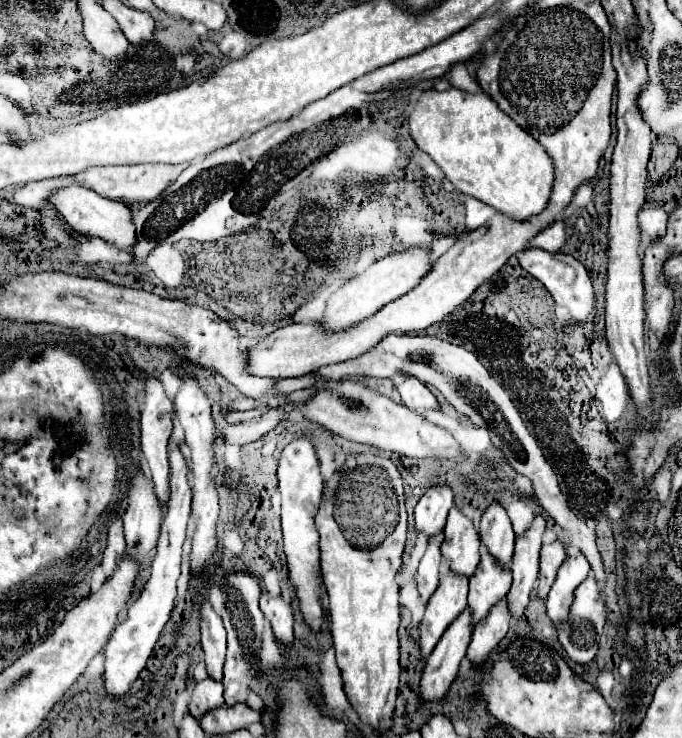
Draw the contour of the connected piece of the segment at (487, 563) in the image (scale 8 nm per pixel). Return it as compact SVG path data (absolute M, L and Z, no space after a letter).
M481 545L481 561L473 577L469 577L469 609L473 611L473 623L481 621L493 603L509 593L511 581L511 569L501 567L497 559L485 551L485 545Z

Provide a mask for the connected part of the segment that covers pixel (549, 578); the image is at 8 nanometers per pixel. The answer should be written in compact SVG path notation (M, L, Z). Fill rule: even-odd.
M551 541L547 545L543 545L541 549L541 571L539 571L539 585L537 585L537 595L541 599L547 597L553 581L555 581L555 575L557 575L557 569L561 567L565 559L565 545L561 541Z

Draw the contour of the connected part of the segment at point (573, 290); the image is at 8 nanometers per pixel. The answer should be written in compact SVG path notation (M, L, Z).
M529 247L521 255L517 255L517 261L531 277L541 281L549 289L555 303L559 307L565 307L573 319L583 321L593 311L593 297L595 295L593 295L591 279L587 275L587 269L575 257L565 255L565 253L549 253L539 247Z

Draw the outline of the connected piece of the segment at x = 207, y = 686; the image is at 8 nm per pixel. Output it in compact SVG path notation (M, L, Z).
M207 677L199 683L195 683L191 699L193 701L189 703L189 713L195 719L199 719L205 711L211 711L213 707L223 705L223 683Z

